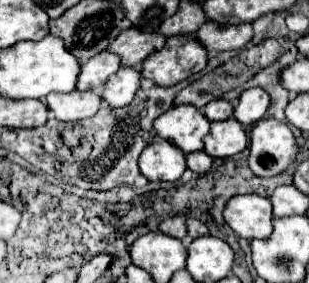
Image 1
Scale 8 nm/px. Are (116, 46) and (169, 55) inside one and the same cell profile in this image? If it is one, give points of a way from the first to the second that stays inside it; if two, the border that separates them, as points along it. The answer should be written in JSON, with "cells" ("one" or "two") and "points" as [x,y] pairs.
{"cells":"two","points":[[141,67],[142,62],[149,55],[152,55],[155,51],[160,51],[165,46],[167,38]]}

